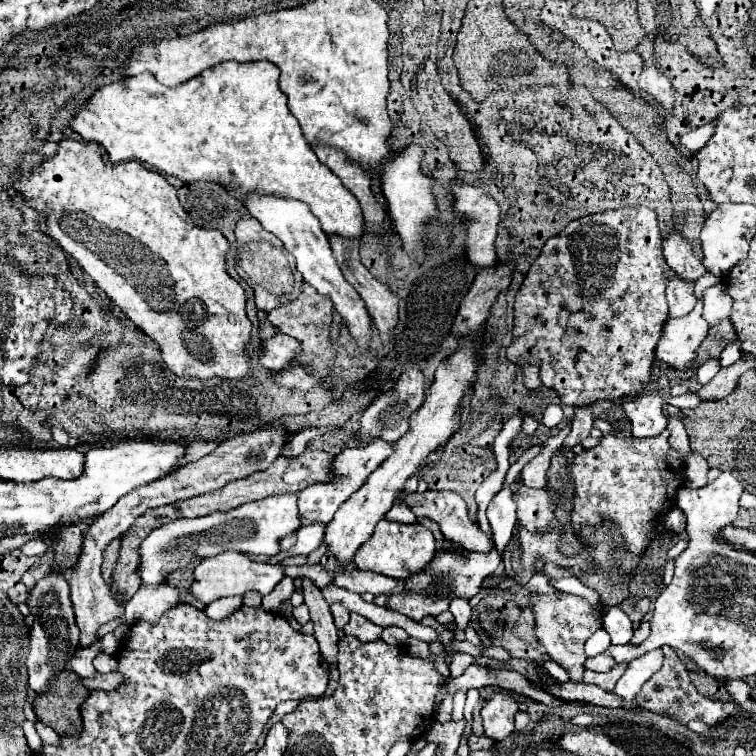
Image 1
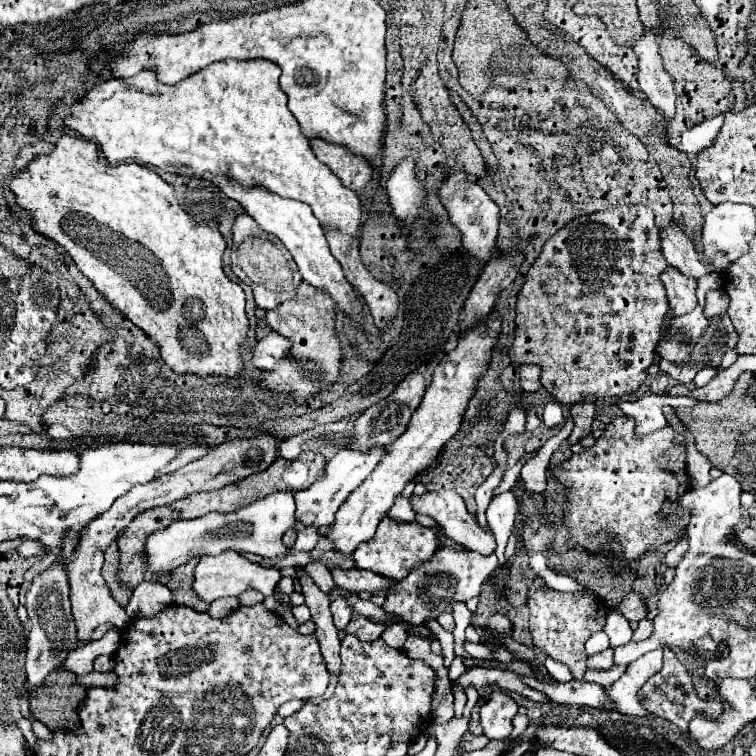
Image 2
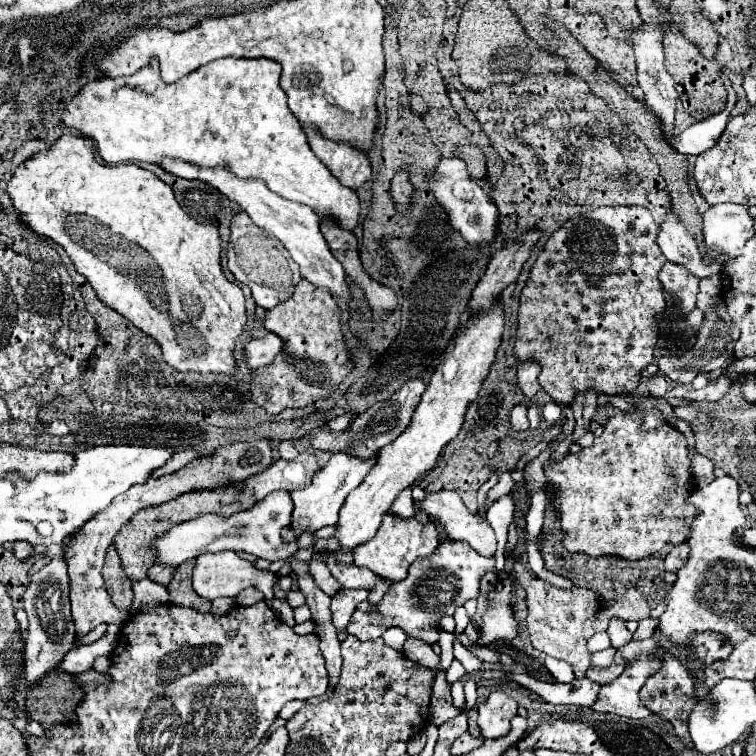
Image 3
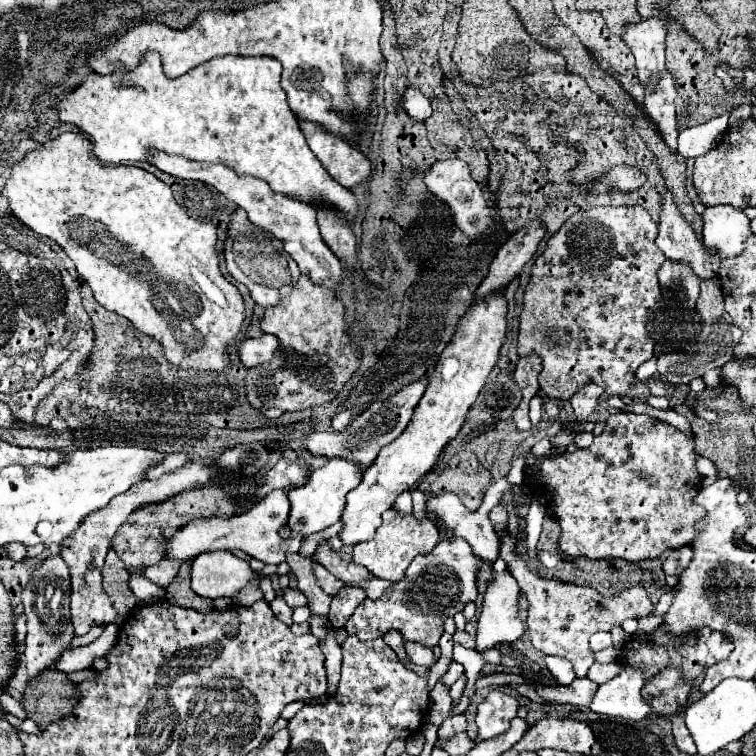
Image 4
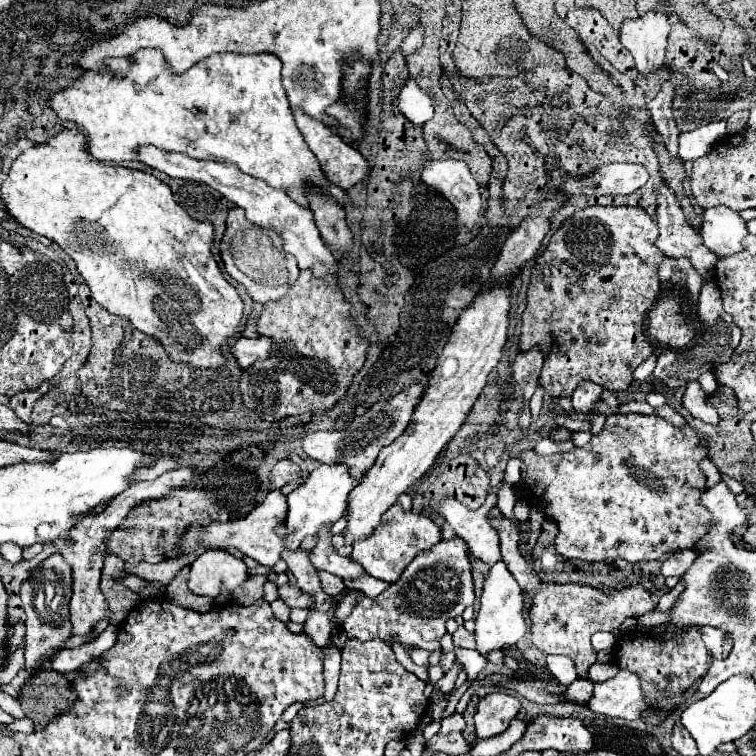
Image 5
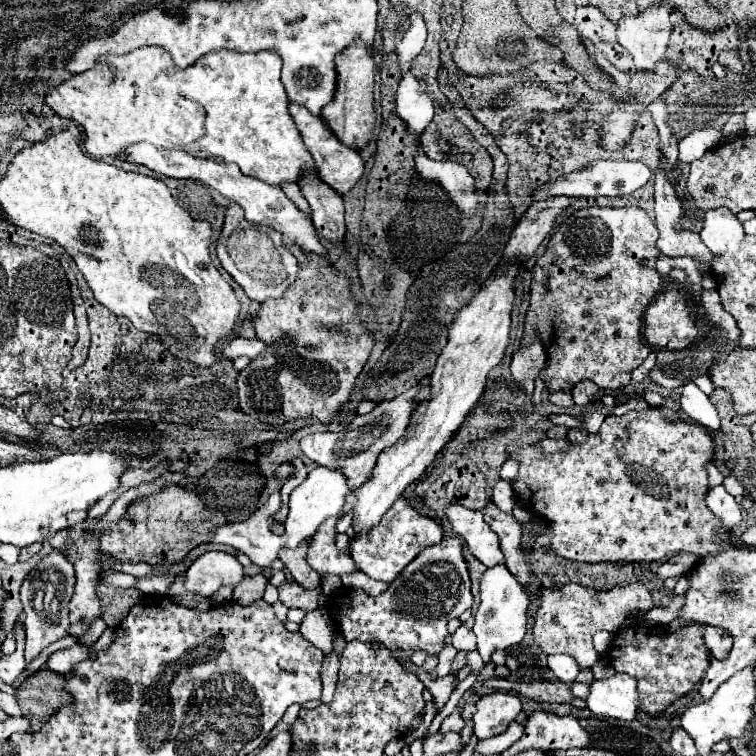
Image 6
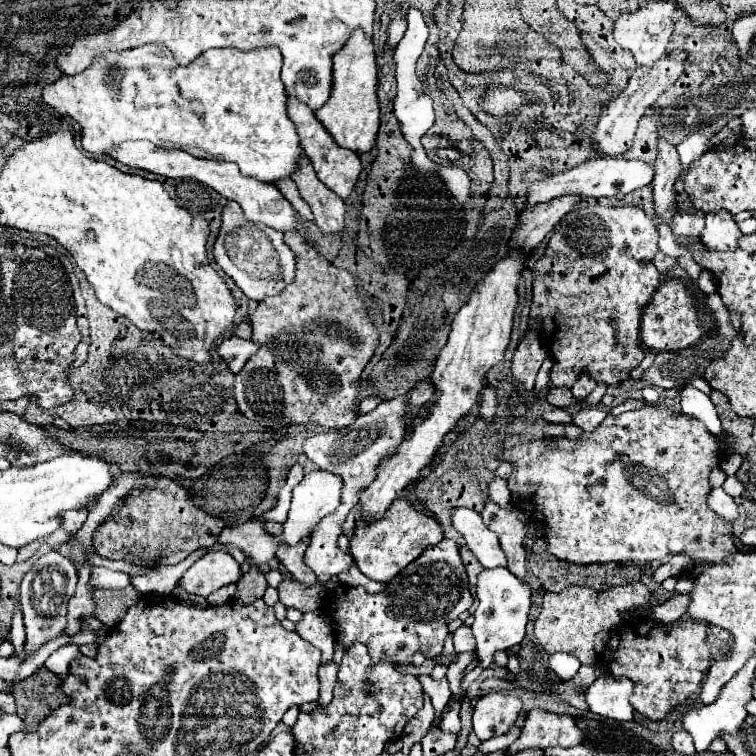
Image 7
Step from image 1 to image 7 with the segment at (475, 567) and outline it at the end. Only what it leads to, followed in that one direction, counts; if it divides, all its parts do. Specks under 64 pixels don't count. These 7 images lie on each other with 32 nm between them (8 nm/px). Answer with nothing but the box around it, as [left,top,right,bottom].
[325,538,472,664]

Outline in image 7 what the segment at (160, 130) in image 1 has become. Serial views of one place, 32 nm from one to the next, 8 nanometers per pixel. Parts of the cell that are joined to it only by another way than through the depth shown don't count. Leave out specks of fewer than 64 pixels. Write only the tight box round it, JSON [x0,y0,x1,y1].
[44,44,306,184]

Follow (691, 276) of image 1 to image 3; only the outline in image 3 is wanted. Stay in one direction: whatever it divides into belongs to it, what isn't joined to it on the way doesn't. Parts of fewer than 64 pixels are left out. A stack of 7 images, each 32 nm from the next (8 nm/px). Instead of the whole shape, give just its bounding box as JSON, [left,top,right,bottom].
[658,214,720,278]

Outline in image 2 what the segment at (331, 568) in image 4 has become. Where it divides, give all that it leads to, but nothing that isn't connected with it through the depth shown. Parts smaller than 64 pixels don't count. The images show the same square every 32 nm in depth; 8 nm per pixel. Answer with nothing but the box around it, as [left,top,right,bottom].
[332,568,396,594]

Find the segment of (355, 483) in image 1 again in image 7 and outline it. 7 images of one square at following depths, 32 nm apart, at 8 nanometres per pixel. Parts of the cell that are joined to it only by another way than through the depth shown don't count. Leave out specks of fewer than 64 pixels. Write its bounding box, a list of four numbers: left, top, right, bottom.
[282,470,344,546]

